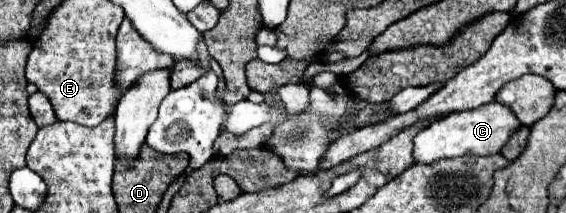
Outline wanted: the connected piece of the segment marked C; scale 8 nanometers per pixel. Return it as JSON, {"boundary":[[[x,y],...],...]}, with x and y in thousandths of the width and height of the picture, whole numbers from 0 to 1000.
{"boundary":[[[876,474],[859,484],[841,512],[823,512],[809,531],[795,531],[784,559],[763,577],[763,596],[753,596],[746,624],[735,634],[731,653],[731,765],[767,765],[774,746],[792,746],[792,737],[813,737],[813,728],[869,728],[883,718],[894,653],[908,615],[915,615],[922,577],[908,540],[901,502],[890,502]]]}

